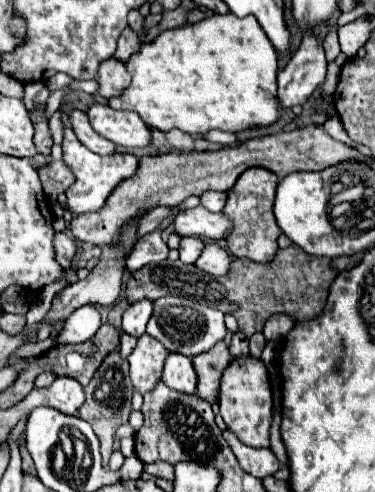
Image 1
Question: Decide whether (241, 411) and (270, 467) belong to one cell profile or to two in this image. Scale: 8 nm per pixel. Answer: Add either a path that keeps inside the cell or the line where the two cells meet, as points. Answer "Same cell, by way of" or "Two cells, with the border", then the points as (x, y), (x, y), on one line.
Two cells, with the border (227, 429), (233, 432), (233, 434), (241, 442), (243, 442), (243, 444), (246, 444), (251, 448), (269, 447)

